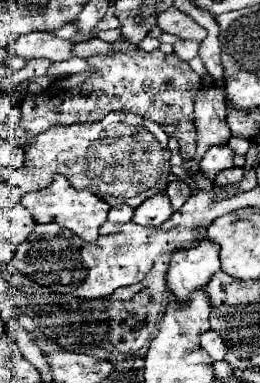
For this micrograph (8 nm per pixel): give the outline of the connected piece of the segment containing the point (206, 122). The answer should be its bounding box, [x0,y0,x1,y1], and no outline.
[187,76,231,168]

